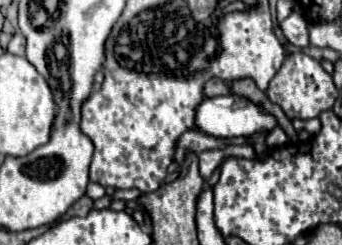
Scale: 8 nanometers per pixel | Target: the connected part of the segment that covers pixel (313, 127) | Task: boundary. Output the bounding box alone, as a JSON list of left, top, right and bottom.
[292,118,321,135]

